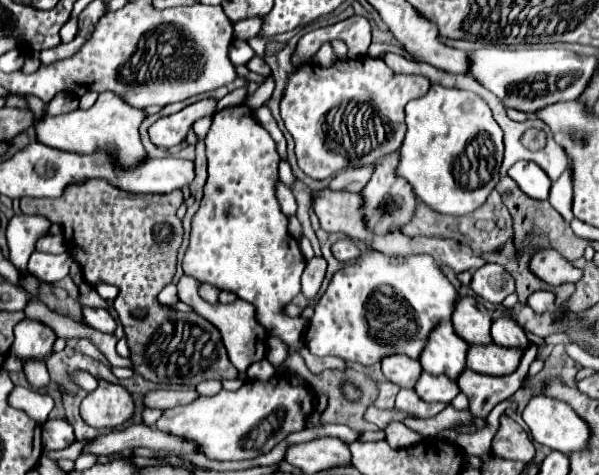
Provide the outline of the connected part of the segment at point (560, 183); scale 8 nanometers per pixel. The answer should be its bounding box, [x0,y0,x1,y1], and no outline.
[548,169,574,223]

